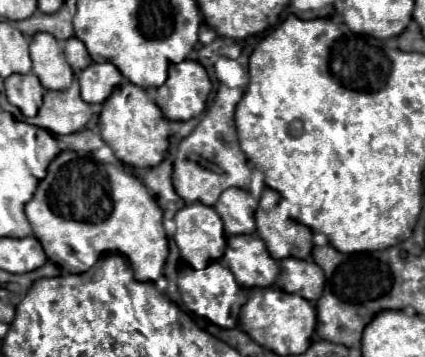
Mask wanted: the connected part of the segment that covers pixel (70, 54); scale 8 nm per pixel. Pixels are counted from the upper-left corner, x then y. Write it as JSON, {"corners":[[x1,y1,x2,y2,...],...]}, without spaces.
{"corners":[[71,37,63,43,63,49,65,49,65,57,67,57,67,63,73,67,75,73,81,73,89,63,91,63,91,57,85,49,85,45,77,39,77,37]]}

